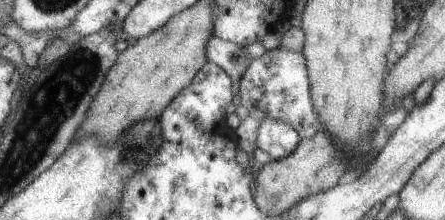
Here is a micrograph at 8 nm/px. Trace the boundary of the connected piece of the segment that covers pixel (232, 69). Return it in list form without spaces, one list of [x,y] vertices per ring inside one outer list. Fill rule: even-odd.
[[[211,35],[204,48],[206,49],[206,59],[221,66],[232,81],[236,81],[238,84],[240,77],[252,60],[244,46]]]

